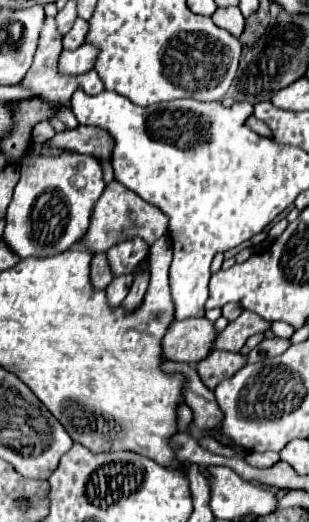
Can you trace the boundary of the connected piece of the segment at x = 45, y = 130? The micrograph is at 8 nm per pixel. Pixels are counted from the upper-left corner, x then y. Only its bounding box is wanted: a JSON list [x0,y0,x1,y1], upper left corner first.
[32,121,56,143]

